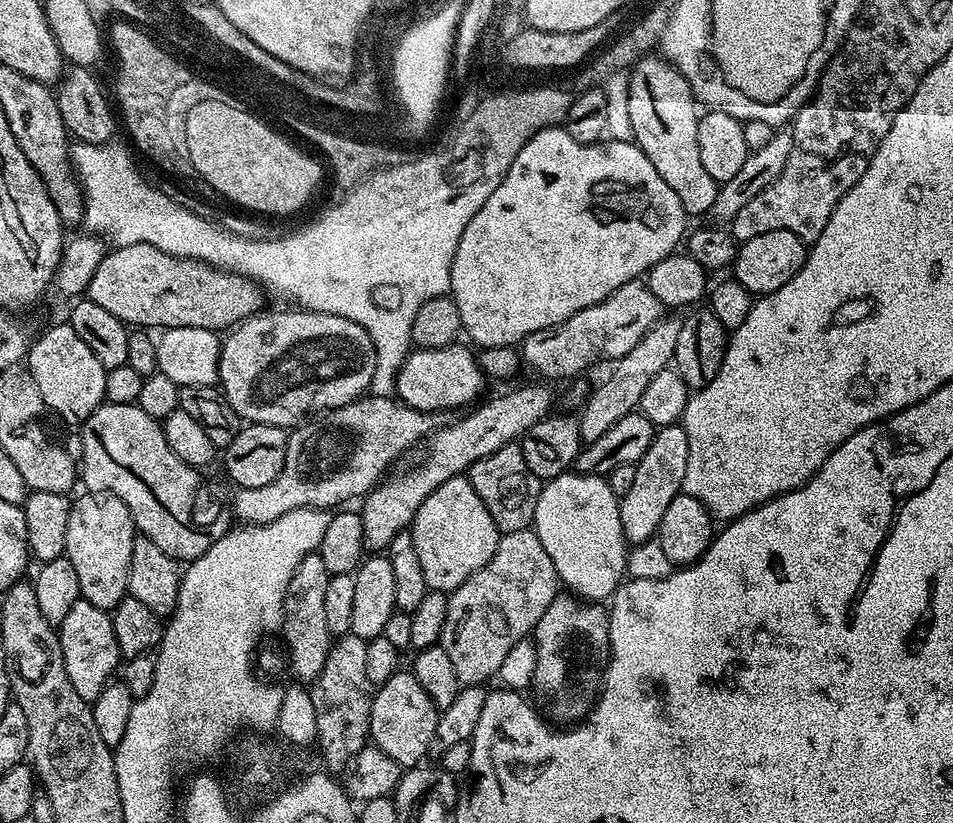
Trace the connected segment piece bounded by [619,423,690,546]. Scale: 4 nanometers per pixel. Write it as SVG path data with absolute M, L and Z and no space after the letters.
M679 423L663 425L650 442L650 450L635 464L634 486L630 494L619 497L620 517L624 523L624 538L629 545L644 544L659 533L666 506L679 496L686 478L690 458L690 442L686 430Z

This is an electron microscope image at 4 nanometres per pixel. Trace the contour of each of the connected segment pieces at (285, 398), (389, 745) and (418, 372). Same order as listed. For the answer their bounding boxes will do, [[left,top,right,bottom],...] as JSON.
[[218,311,376,430],[368,670,440,770],[396,342,486,414]]

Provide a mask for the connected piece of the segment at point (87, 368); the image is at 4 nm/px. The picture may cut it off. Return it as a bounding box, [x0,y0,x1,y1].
[26,322,106,425]

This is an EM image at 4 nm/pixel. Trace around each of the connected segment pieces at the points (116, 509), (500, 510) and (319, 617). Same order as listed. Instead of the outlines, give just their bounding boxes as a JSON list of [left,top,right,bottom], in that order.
[[64,491,137,610],[466,443,542,534],[282,554,334,682]]

